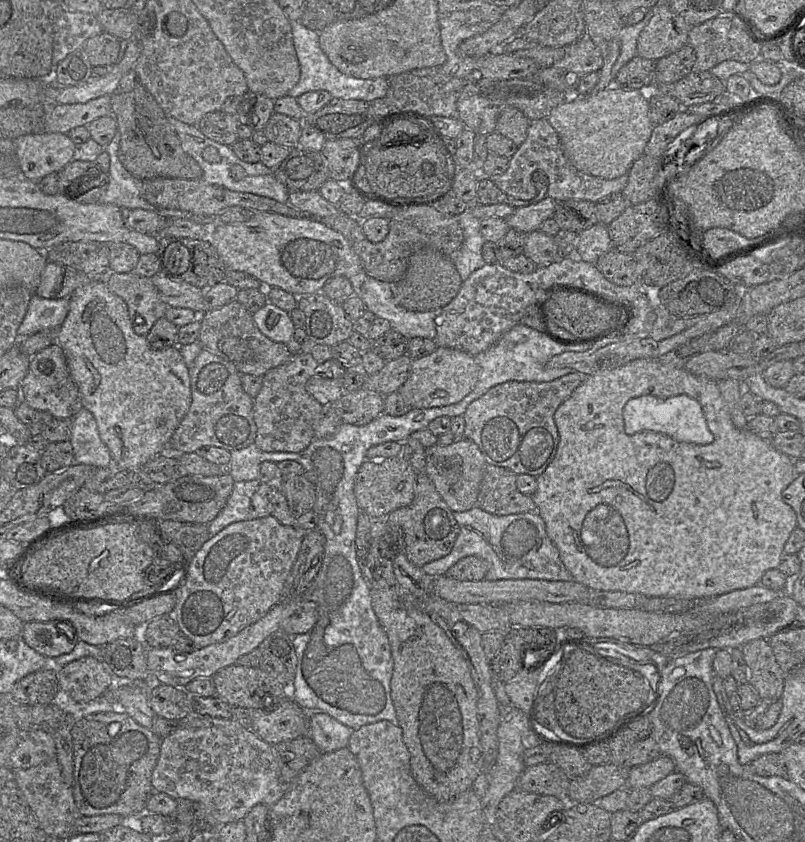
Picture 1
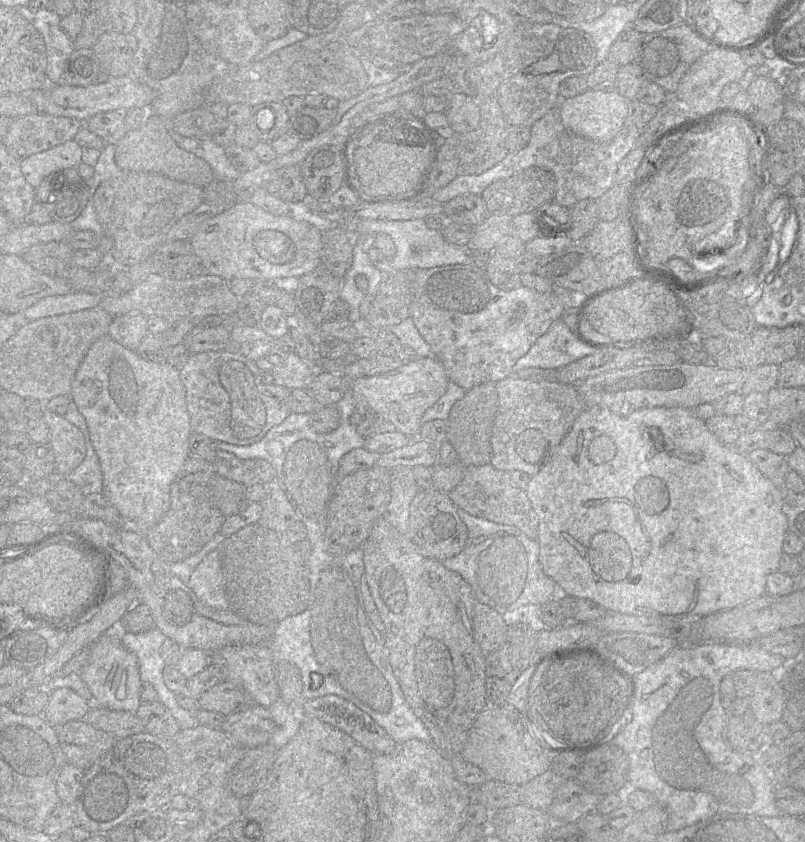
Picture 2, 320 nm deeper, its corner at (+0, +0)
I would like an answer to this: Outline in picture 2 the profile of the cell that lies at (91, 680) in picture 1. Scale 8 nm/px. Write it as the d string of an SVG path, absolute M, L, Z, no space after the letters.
M58 688L50 693L48 705L43 713L53 727L67 722L84 719L90 711L88 702L70 688Z

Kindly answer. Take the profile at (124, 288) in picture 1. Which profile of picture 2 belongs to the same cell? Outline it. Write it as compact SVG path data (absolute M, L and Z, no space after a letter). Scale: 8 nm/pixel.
M128 313L114 317L109 327L109 336L125 348L137 351L150 332L149 318L141 313Z

